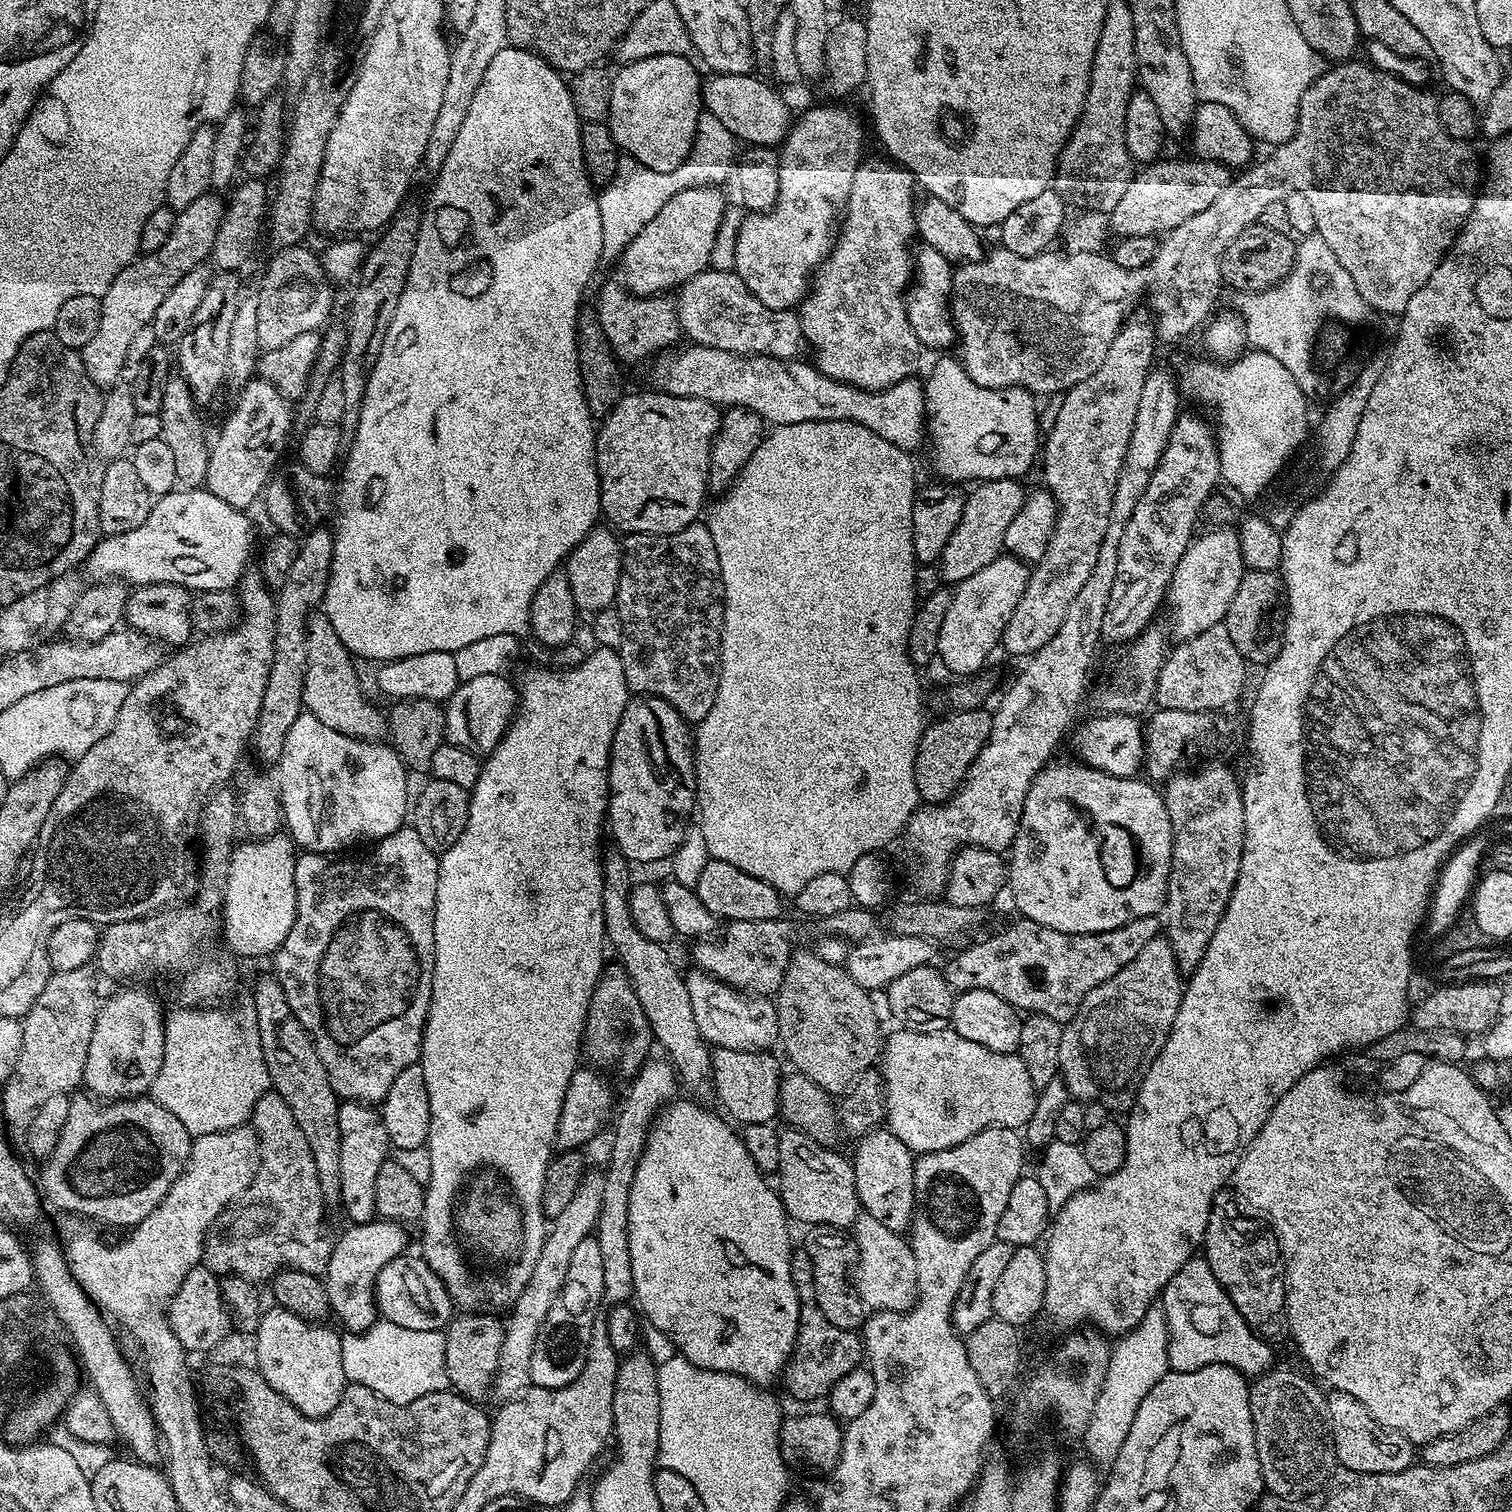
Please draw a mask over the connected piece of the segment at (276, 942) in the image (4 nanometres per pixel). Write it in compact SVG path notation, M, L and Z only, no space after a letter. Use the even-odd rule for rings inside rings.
M277 834L271 838L252 838L247 841L249 844L243 844L243 842L237 843L232 850L232 861L230 862L230 872L226 878L226 886L224 887L224 906L222 909L222 940L224 936L223 943L226 945L229 952L235 954L237 957L243 958L243 956L268 956L271 957L281 946L282 942L286 942L286 934L290 934L290 930L294 926L294 918L296 917L296 887L294 886L294 866L296 865L296 858L298 848L294 843L291 836L287 834Z

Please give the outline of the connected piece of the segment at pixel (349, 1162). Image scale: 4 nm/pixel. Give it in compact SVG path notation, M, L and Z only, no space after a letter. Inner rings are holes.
M344 1102L338 1110L338 1130L342 1130L340 1204L352 1224L367 1224L376 1211L374 1184L378 1182L378 1170L382 1170L382 1162L390 1156L386 1126L373 1105Z

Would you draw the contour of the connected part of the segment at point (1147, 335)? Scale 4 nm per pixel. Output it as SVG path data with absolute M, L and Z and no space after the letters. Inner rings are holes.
M1133 311L1116 333L1110 350L1106 350L1106 358L1102 358L1102 366L1090 378L1063 393L1058 418L1043 437L1043 487L1051 492L1058 505L1056 529L1052 531L1046 554L1029 571L1026 590L1018 606L1014 606L1010 622L1006 622L1002 648L1012 656L1031 658L1058 634L1067 608L1074 603L1086 578L1090 578L1090 570L1094 570L1098 546L1102 546L1110 522L1114 486L1118 486L1126 446L1130 446L1142 386L1146 386L1148 373L1154 367L1152 359L1158 345L1153 313L1140 311Z

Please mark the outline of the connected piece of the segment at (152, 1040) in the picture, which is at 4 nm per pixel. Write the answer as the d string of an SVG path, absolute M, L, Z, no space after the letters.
M136 986L121 987L124 988L121 992L114 993L105 1004L103 1001L99 1005L94 1034L90 1038L90 1050L88 1051L88 1061L84 1067L82 1084L93 1097L104 1102L130 1100L145 1095L151 1089L154 1078L162 1066L165 1009L160 1009L159 1002L146 989L132 987Z

